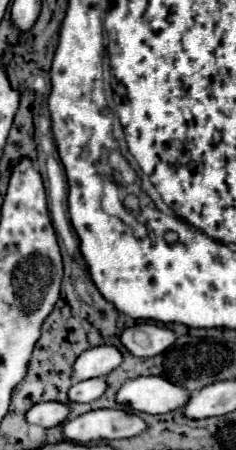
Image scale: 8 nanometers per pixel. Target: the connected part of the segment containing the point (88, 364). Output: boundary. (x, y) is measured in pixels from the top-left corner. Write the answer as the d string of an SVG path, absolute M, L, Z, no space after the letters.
M114 345L92 347L92 349L84 351L78 357L78 361L74 363L74 379L84 381L84 379L92 379L92 377L104 377L110 371L114 371L122 359L124 357L122 357L120 349Z

